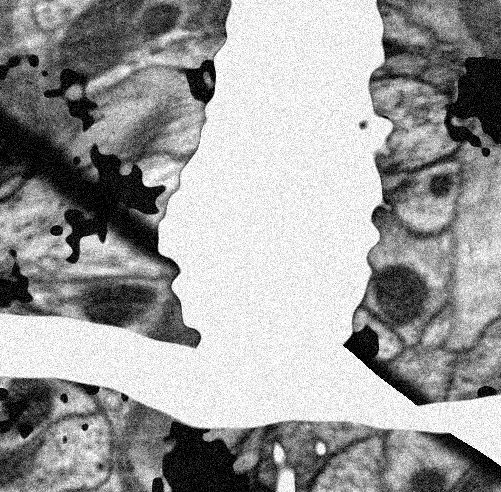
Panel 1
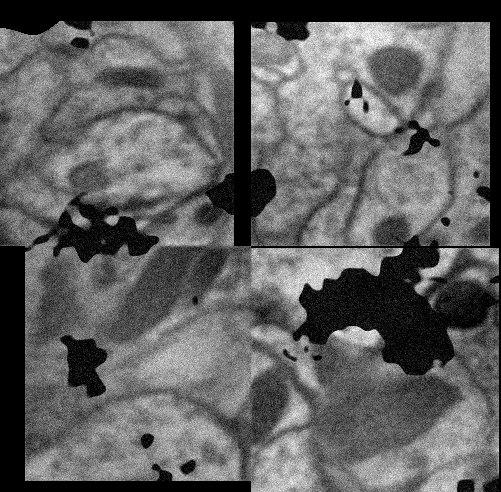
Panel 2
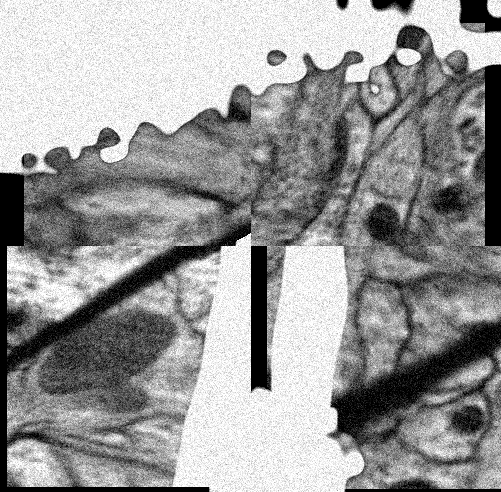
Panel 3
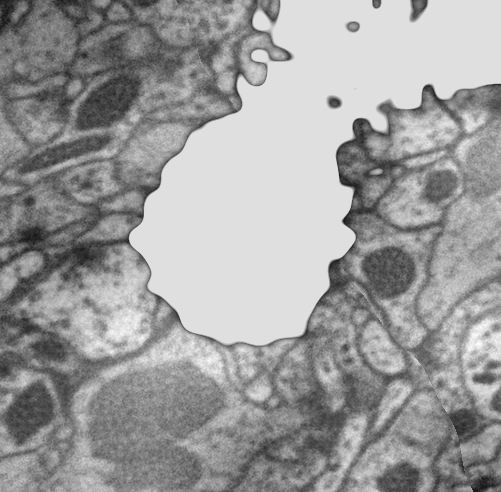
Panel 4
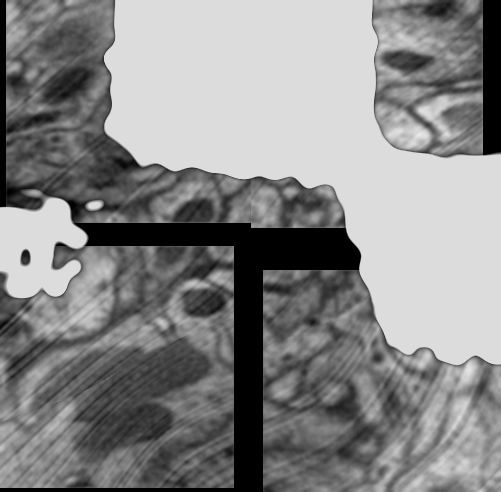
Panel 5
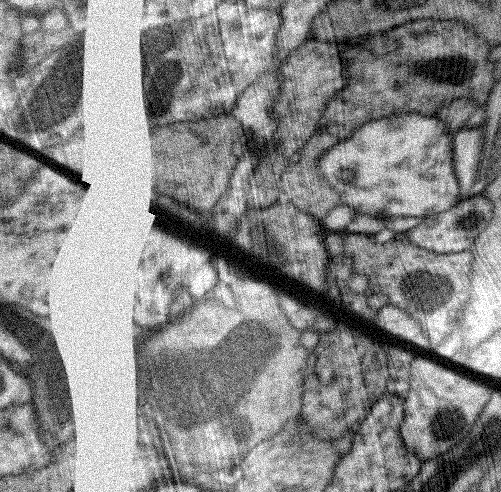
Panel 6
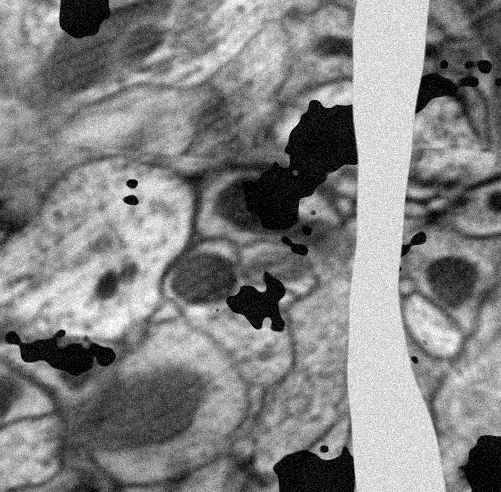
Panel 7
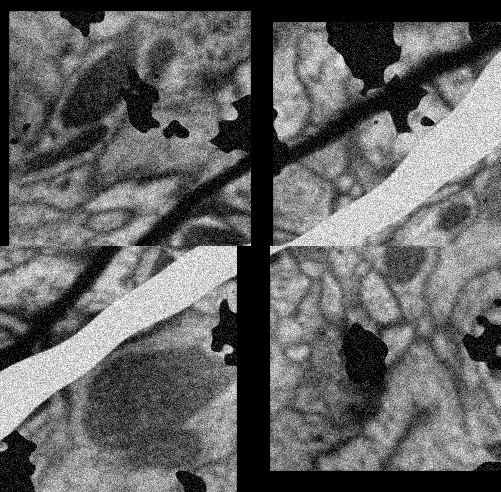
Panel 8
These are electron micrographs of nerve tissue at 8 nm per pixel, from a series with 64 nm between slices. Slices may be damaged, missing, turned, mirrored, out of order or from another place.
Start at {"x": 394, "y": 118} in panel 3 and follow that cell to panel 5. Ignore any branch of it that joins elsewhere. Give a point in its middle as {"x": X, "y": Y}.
{"x": 427, "y": 430}

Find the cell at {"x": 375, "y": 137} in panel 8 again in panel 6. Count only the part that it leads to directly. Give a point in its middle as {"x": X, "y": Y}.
{"x": 394, "y": 172}

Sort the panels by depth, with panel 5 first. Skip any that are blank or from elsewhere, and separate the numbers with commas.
5, 4, 8, 3, 6, 2, 7, 1

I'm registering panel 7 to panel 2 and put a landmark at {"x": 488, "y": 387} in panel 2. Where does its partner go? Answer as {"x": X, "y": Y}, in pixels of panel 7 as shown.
{"x": 245, "y": 372}

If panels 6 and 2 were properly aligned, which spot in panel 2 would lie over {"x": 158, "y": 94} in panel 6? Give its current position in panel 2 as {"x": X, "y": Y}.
{"x": 195, "y": 286}

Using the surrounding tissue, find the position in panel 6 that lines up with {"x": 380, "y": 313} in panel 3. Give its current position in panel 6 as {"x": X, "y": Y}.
{"x": 310, "y": 73}

